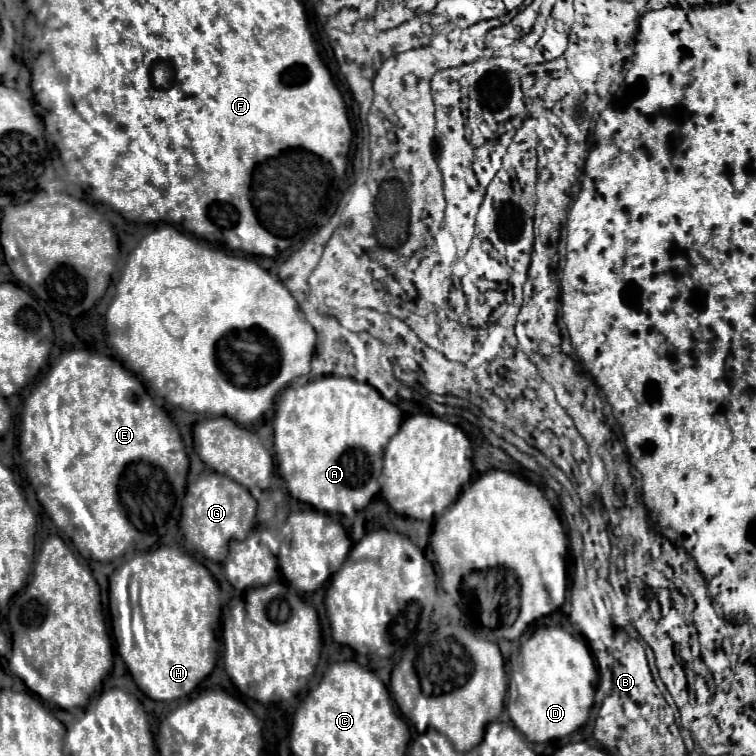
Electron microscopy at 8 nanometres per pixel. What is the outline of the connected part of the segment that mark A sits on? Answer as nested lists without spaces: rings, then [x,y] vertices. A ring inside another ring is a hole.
[[[320,377],[320,379],[314,379],[314,381],[308,381],[306,385],[302,387],[286,387],[280,395],[280,401],[278,401],[278,407],[276,407],[276,417],[274,417],[274,451],[276,451],[276,461],[278,461],[278,473],[280,477],[286,481],[286,487],[290,491],[290,495],[298,501],[304,501],[304,503],[310,503],[312,507],[320,509],[320,511],[326,511],[326,513],[338,513],[338,515],[344,515],[344,517],[354,517],[358,515],[364,507],[370,505],[370,501],[374,499],[374,495],[380,491],[380,473],[382,473],[382,455],[384,455],[384,447],[386,443],[390,441],[390,437],[398,431],[402,423],[402,411],[392,405],[390,401],[386,401],[374,387],[370,387],[368,383],[360,383],[356,379],[350,379],[350,377]]]

